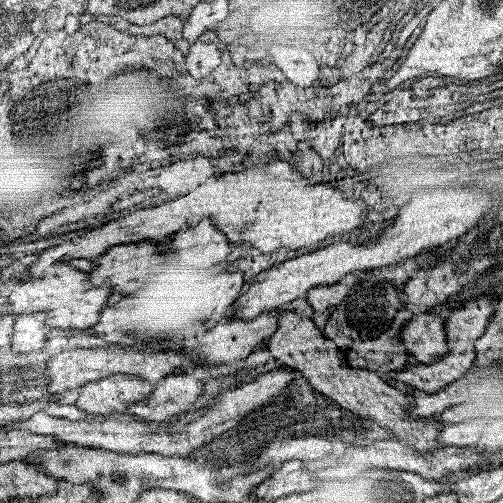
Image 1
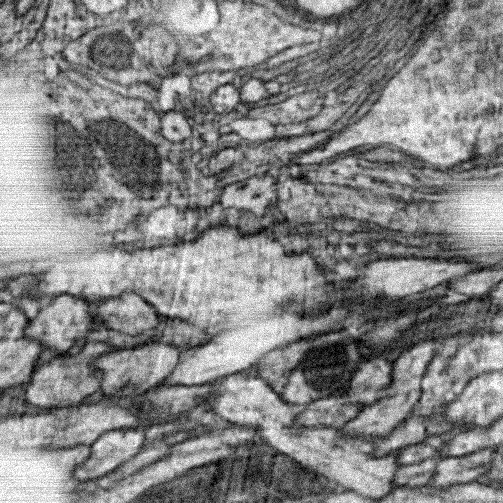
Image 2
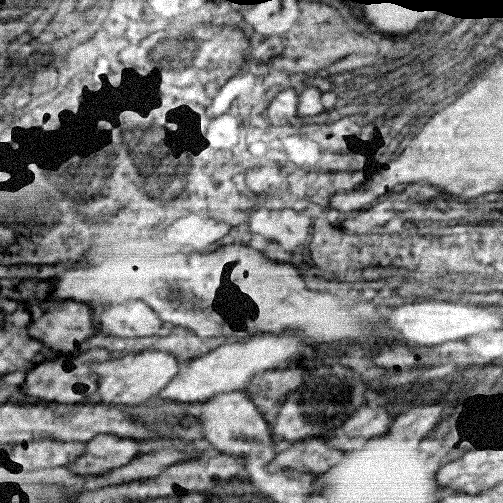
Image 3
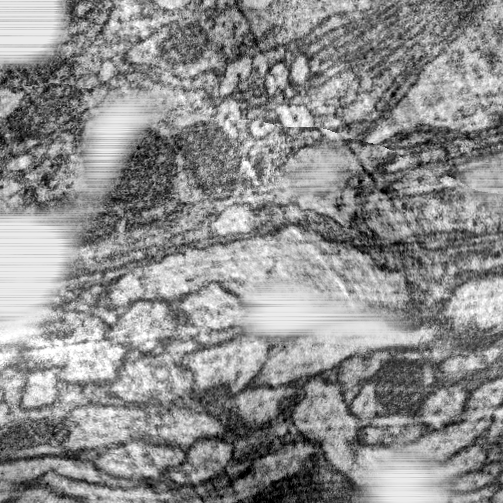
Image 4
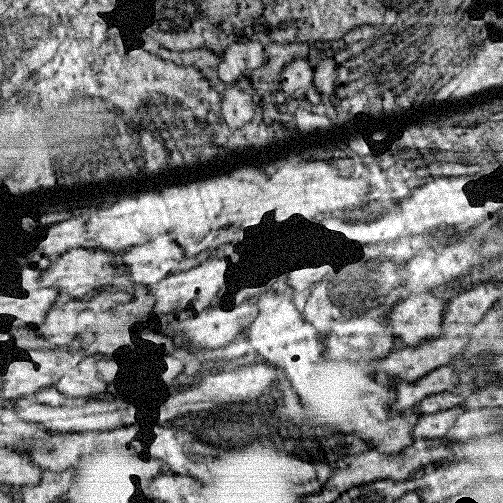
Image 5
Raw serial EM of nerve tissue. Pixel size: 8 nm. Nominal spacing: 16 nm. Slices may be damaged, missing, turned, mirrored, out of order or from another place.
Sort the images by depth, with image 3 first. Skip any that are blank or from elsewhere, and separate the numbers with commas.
3, 2, 4, 5, 1

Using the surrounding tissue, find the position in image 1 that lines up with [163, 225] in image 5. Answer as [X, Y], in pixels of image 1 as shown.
[203, 213]

